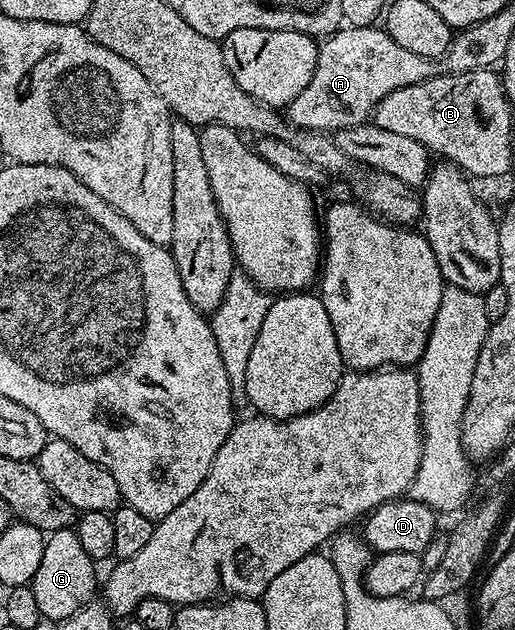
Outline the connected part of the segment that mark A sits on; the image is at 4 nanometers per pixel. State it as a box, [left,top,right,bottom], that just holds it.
[286,27,438,134]

